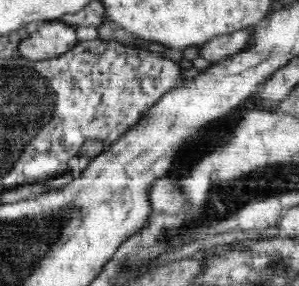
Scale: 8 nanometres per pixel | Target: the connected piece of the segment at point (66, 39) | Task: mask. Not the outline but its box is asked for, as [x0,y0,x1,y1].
[19,21,78,60]

